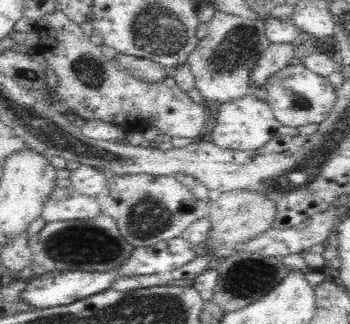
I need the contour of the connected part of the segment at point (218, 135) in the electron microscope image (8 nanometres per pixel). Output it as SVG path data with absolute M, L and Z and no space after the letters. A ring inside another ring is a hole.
M254 96L242 97L220 105L215 119L215 128L206 137L216 145L231 150L248 151L262 147L277 136L276 129L281 126L267 101L261 101Z

